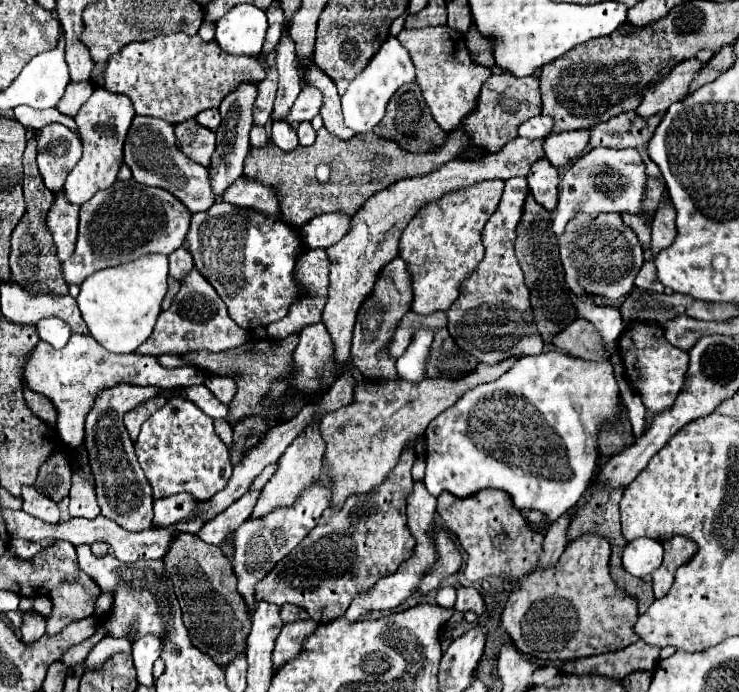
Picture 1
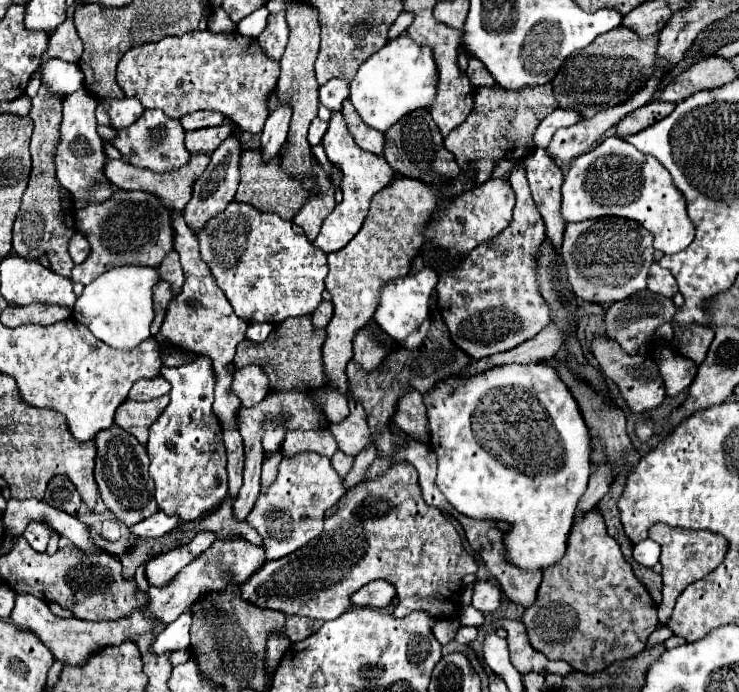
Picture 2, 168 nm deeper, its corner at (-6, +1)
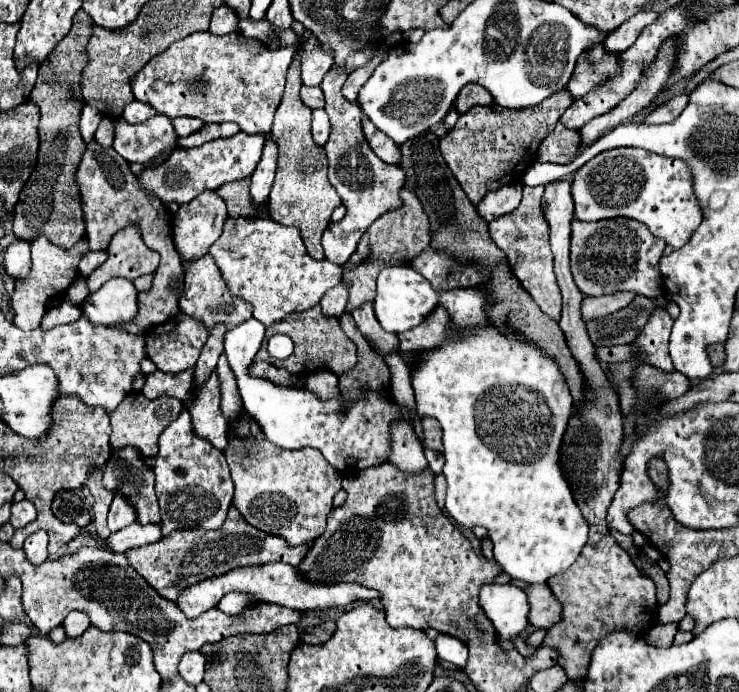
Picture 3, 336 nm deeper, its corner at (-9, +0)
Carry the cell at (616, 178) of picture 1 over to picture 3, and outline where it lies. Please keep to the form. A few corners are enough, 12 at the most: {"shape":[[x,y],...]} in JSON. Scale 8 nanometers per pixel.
{"shape":[[606,150],[572,182],[574,216],[628,216],[672,248],[702,222],[686,162]]}

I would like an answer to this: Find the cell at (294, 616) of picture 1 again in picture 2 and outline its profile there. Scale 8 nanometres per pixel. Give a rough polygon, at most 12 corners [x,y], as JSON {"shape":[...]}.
{"shape":[[291,615],[285,633],[291,641],[313,635],[323,621]]}

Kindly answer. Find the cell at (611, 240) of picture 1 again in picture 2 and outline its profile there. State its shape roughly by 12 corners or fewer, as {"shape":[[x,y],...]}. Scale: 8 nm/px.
{"shape":[[623,217],[567,223],[575,295],[599,305],[645,289],[653,235]]}

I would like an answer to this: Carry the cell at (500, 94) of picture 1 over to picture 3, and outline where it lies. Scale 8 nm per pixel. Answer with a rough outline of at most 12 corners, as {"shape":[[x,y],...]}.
{"shape":[[574,98],[476,106],[440,140],[476,206],[520,180]]}

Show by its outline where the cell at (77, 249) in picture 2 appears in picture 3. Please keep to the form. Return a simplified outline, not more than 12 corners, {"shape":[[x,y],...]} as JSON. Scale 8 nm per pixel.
{"shape":[[88,252],[80,260],[80,274],[90,272],[106,262],[106,252]]}

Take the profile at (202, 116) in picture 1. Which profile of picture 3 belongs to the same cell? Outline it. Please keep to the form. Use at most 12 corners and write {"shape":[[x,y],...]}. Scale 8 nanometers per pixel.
{"shape":[[174,118],[174,132],[186,136],[204,126],[198,118]]}

